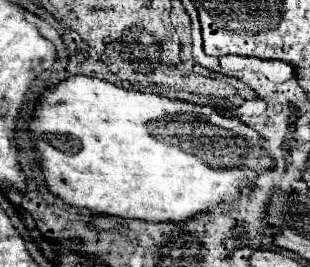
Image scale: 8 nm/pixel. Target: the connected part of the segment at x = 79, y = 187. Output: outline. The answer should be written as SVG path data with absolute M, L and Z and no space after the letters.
M71 76L47 90L35 110L31 134L53 194L77 208L147 222L187 222L219 204L233 206L243 186L275 166L273 156L263 150L265 140L239 118L225 116L213 106L125 90L89 76Z

